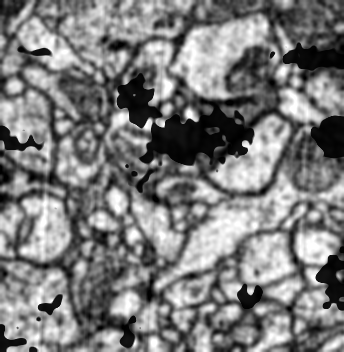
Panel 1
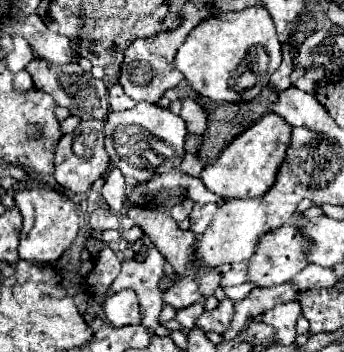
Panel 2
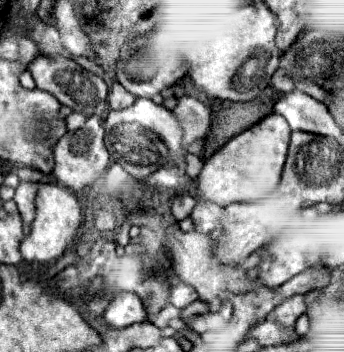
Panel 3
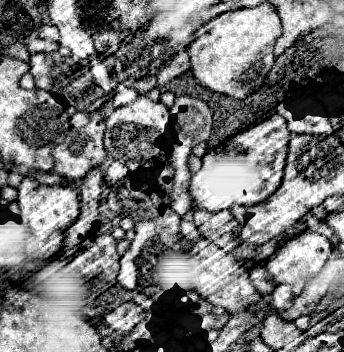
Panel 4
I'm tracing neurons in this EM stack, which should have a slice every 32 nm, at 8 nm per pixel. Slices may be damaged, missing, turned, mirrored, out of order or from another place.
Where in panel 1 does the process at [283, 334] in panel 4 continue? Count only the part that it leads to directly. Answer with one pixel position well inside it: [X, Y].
[247, 334]

